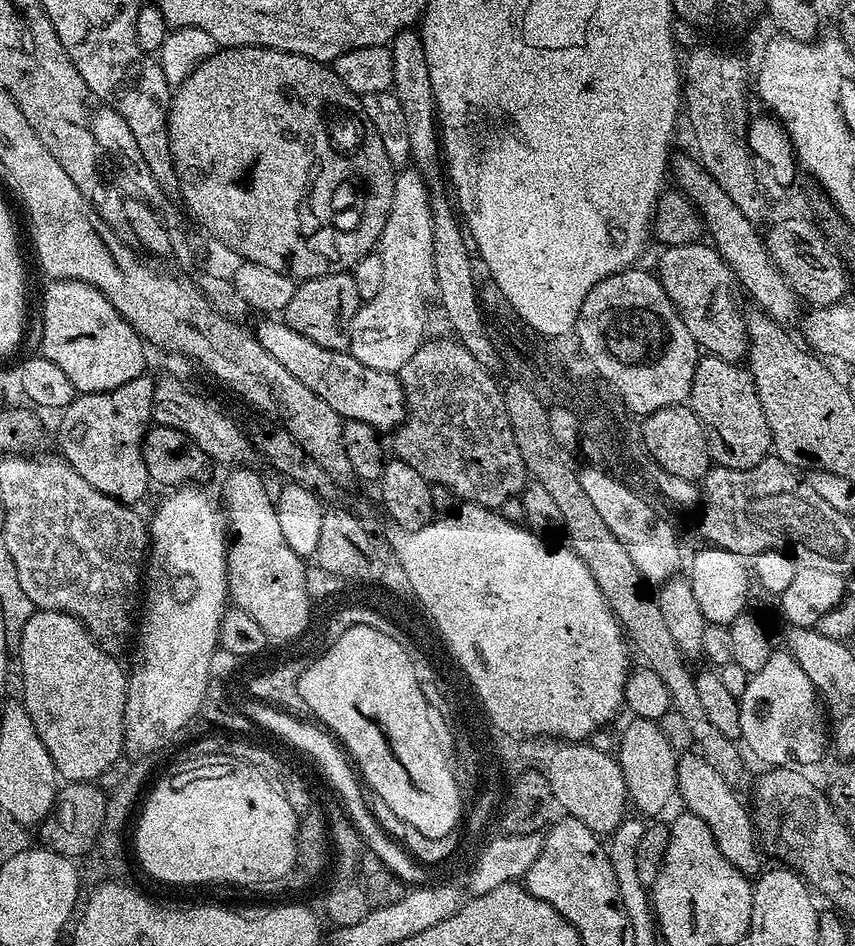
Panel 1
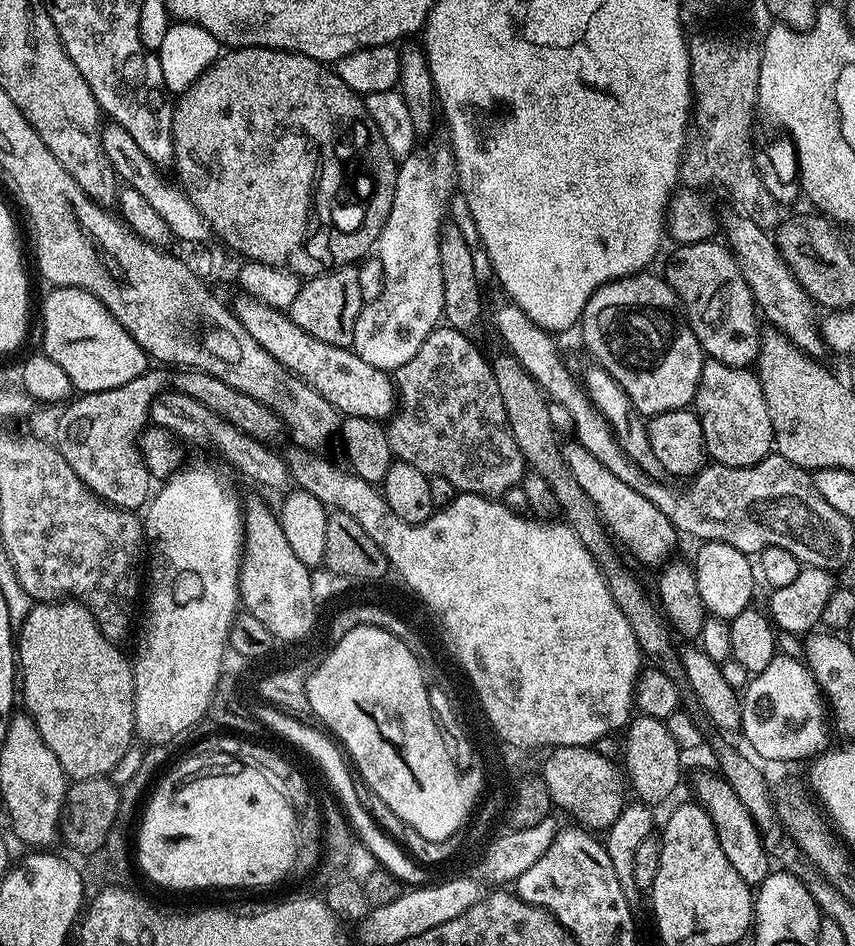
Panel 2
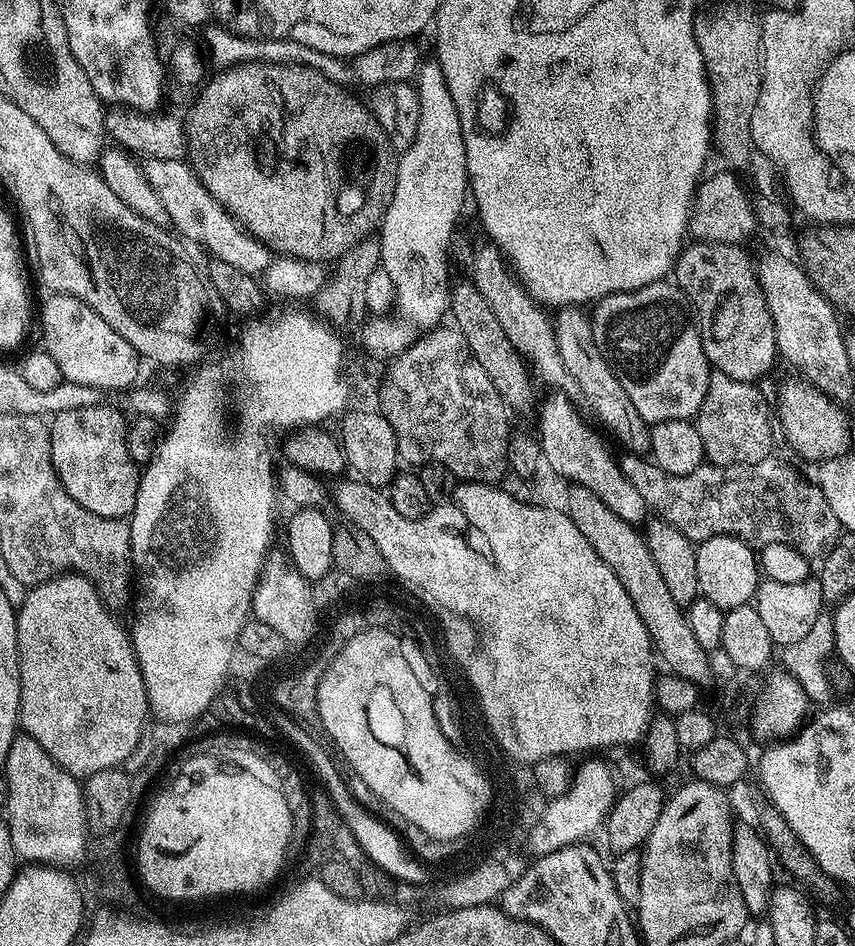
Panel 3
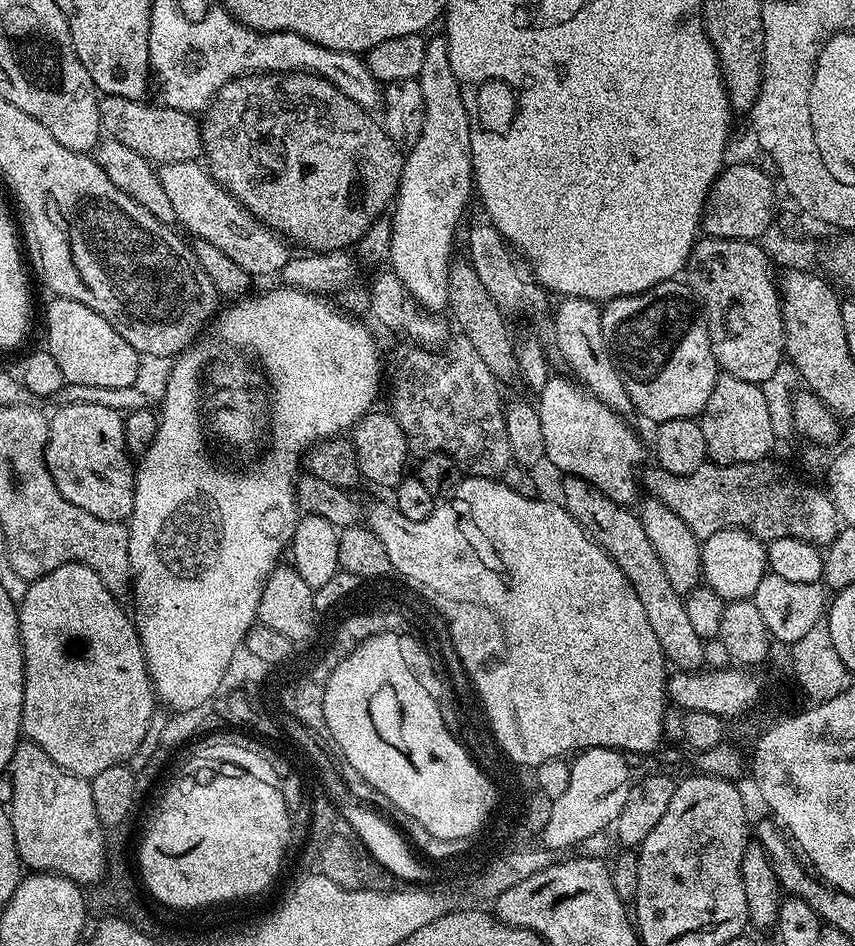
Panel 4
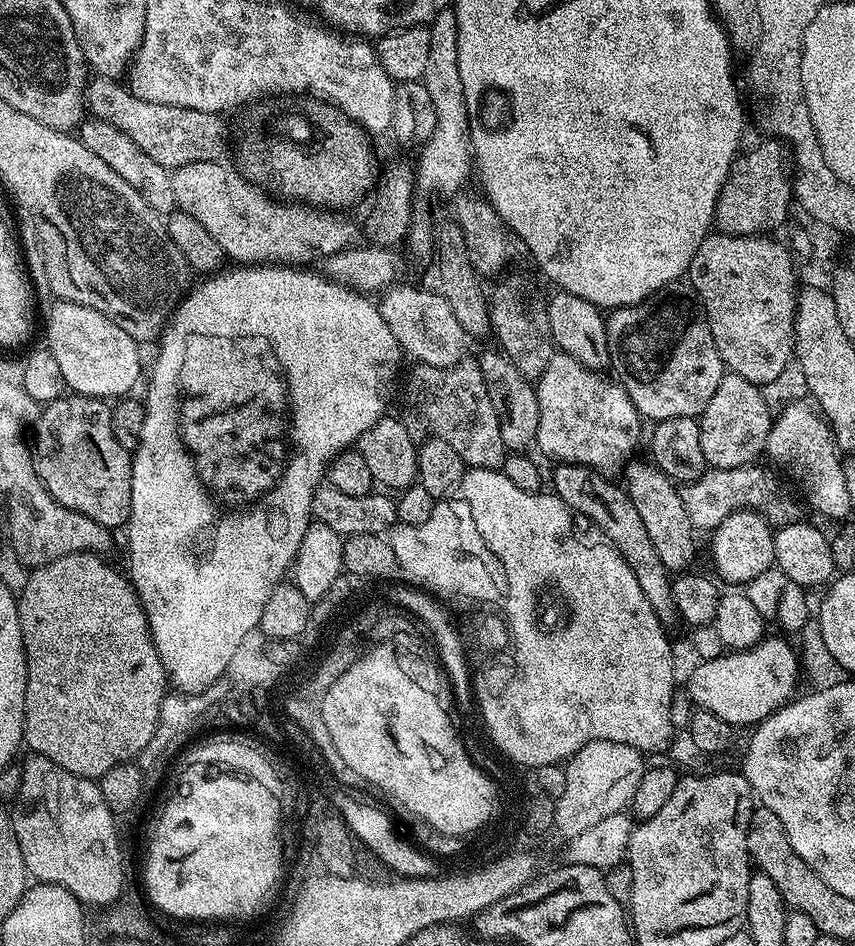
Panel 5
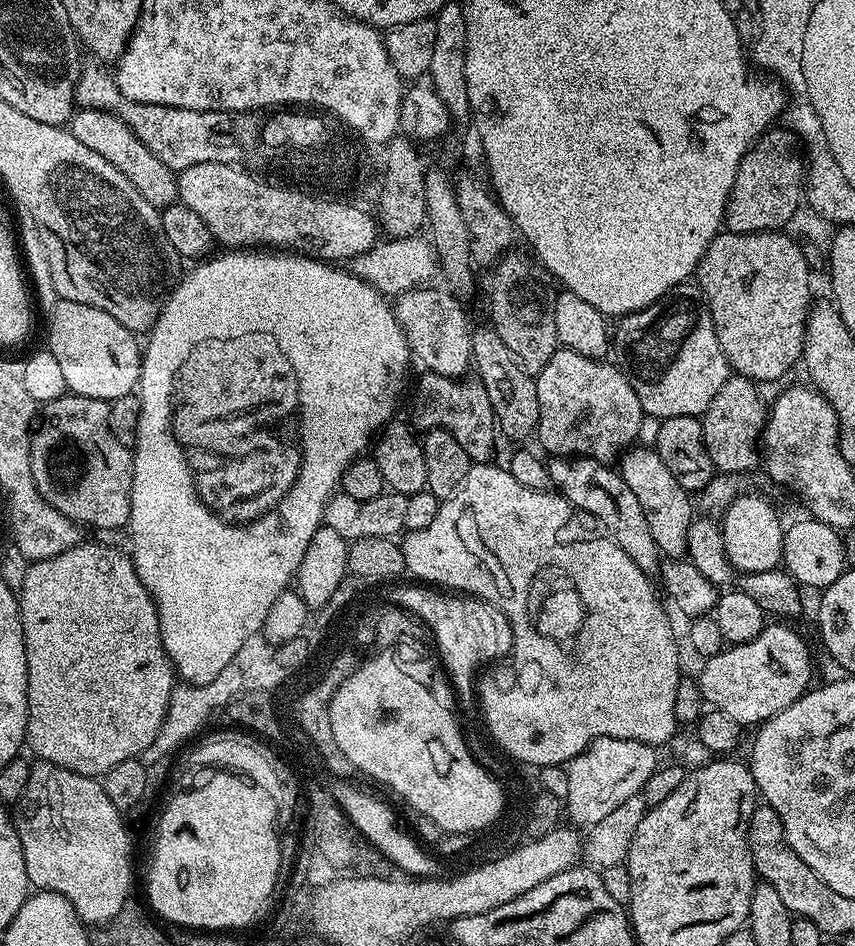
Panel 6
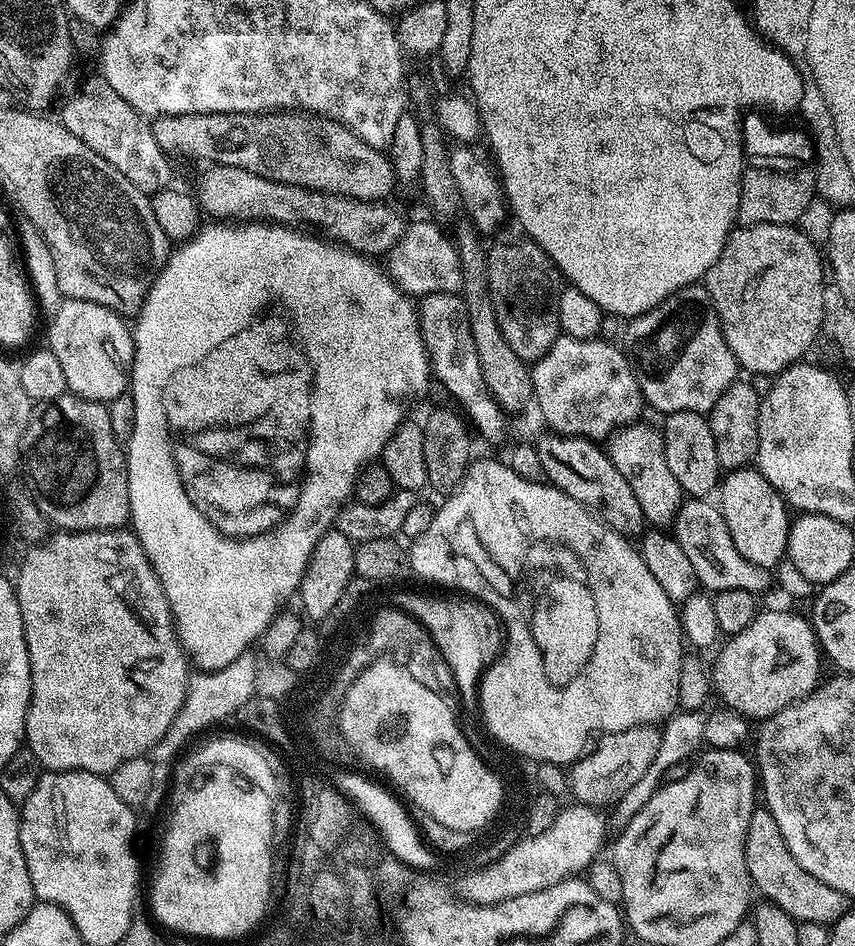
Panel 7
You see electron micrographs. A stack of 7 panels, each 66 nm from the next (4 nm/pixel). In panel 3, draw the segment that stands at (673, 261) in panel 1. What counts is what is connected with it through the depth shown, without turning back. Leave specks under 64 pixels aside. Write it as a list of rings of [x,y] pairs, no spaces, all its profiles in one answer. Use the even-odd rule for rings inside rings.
[[[689,243],[676,257],[674,283],[684,291],[689,305],[694,309],[698,335],[709,365],[715,371],[730,374],[730,378],[738,378],[738,382],[751,384],[760,382],[771,370],[772,363],[778,360],[778,353],[774,322],[770,318],[762,286],[756,277],[753,257],[748,257],[742,249],[744,248],[740,244]]]

